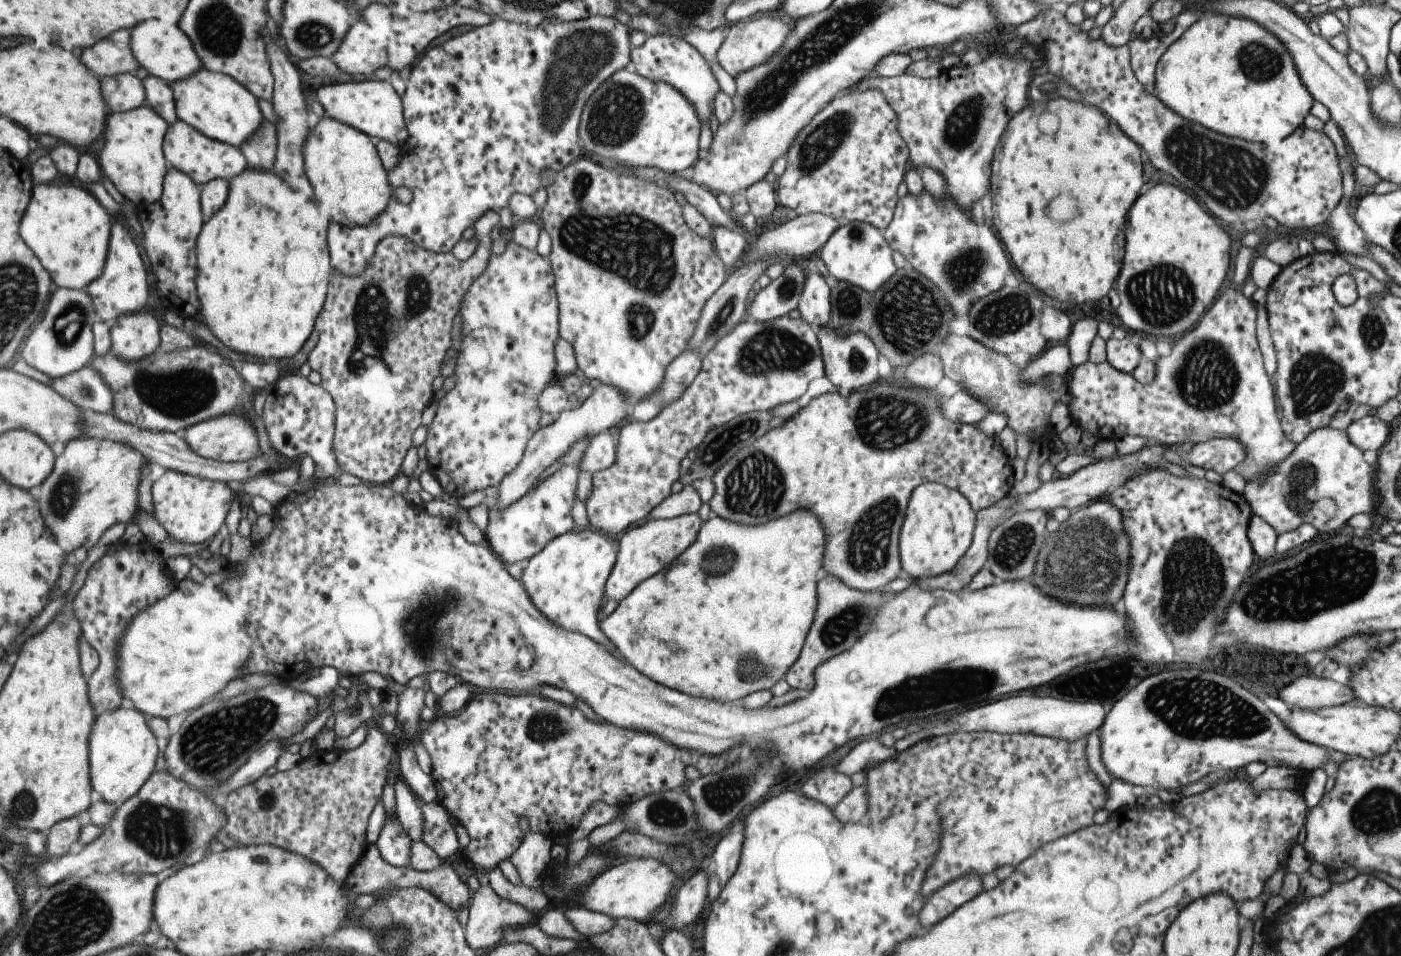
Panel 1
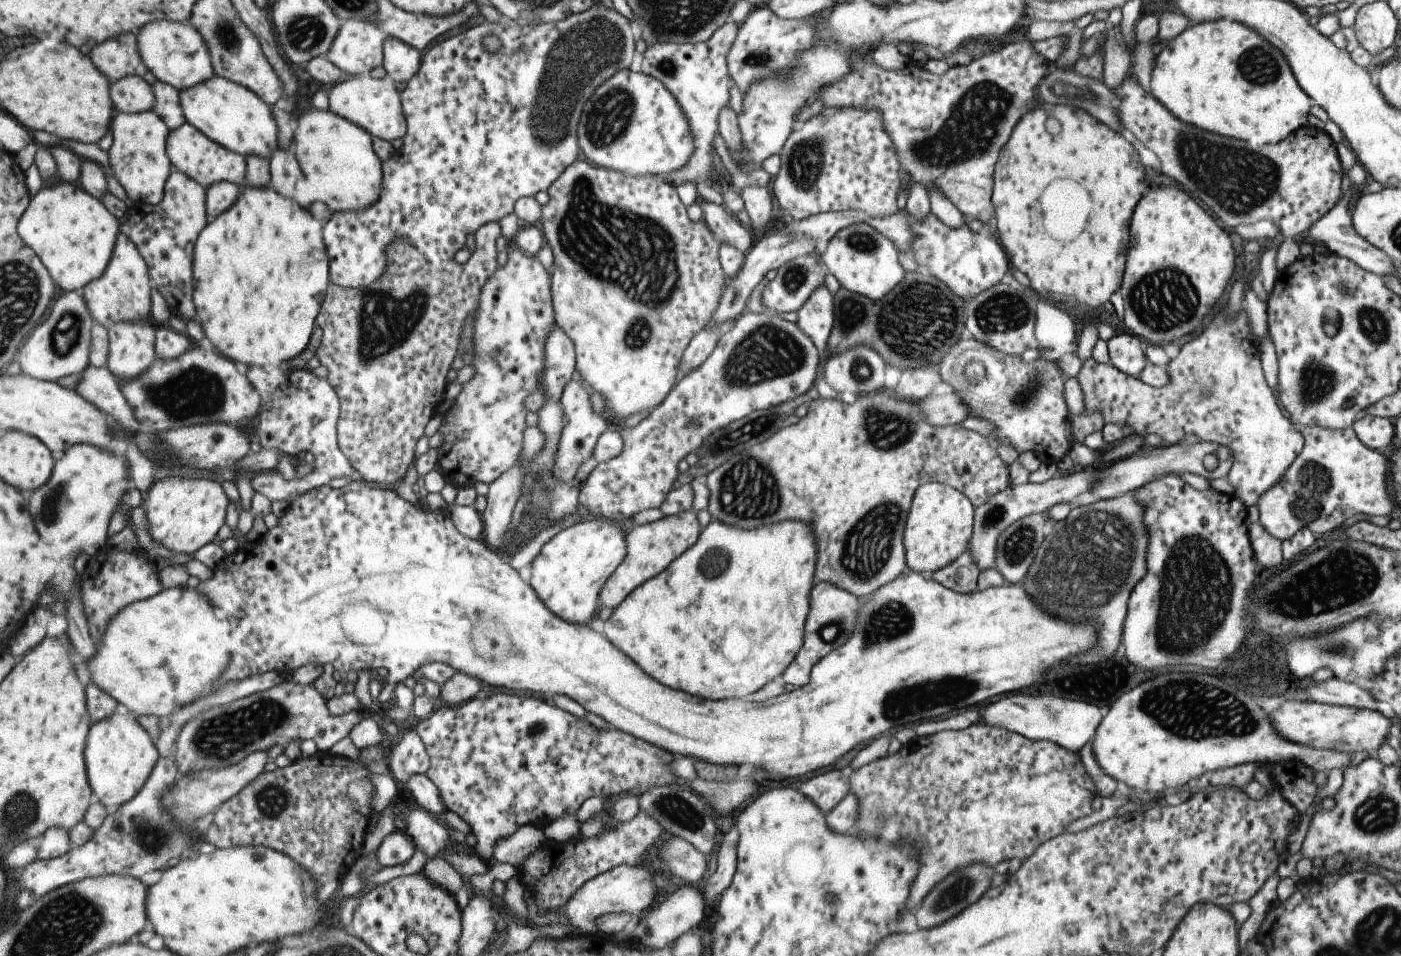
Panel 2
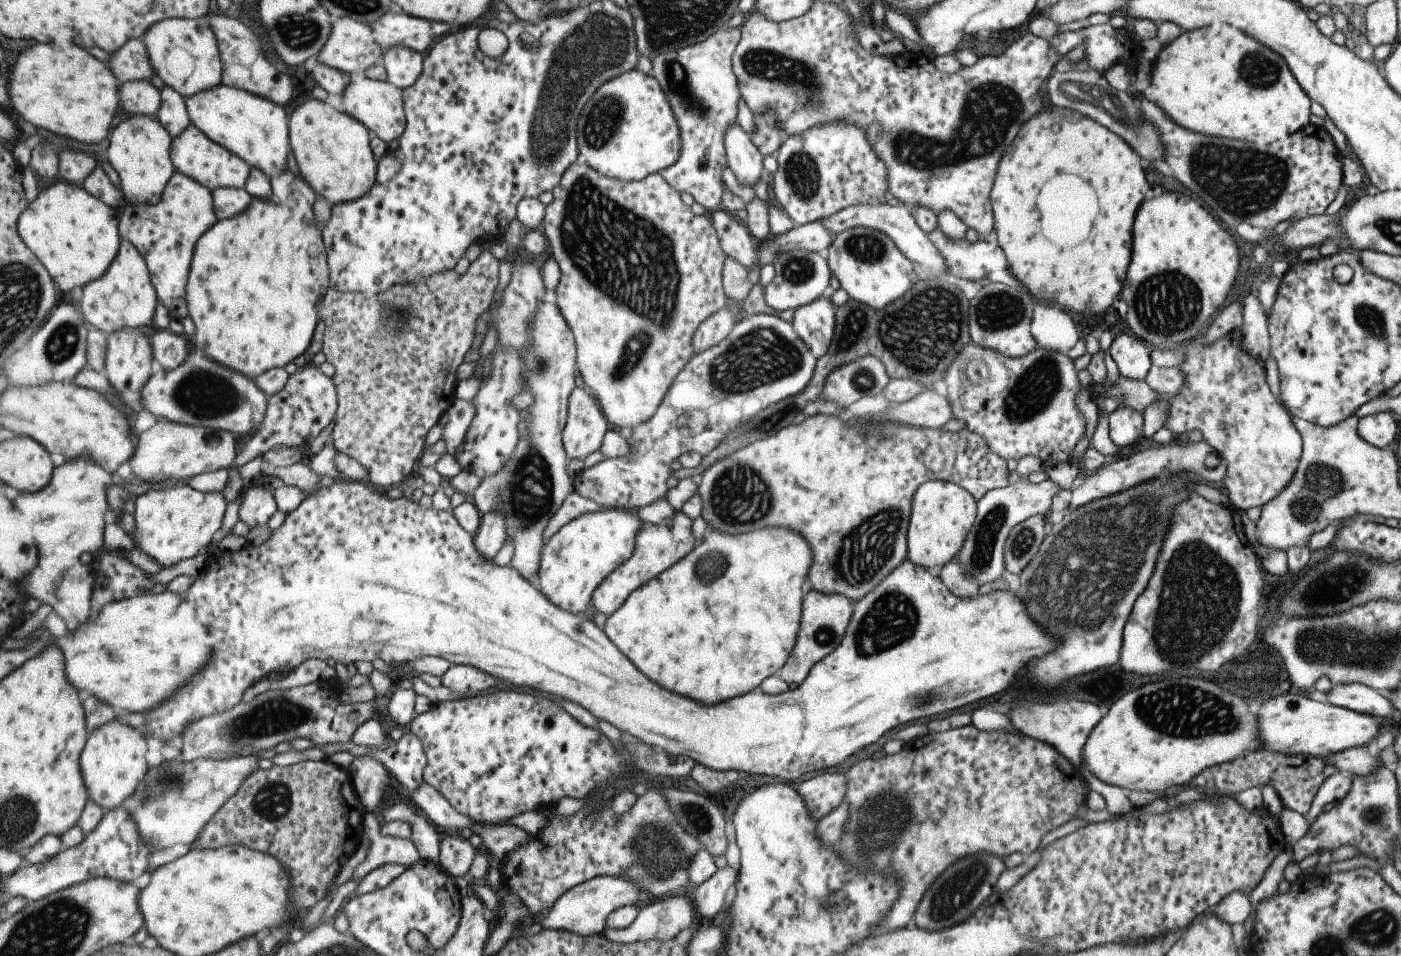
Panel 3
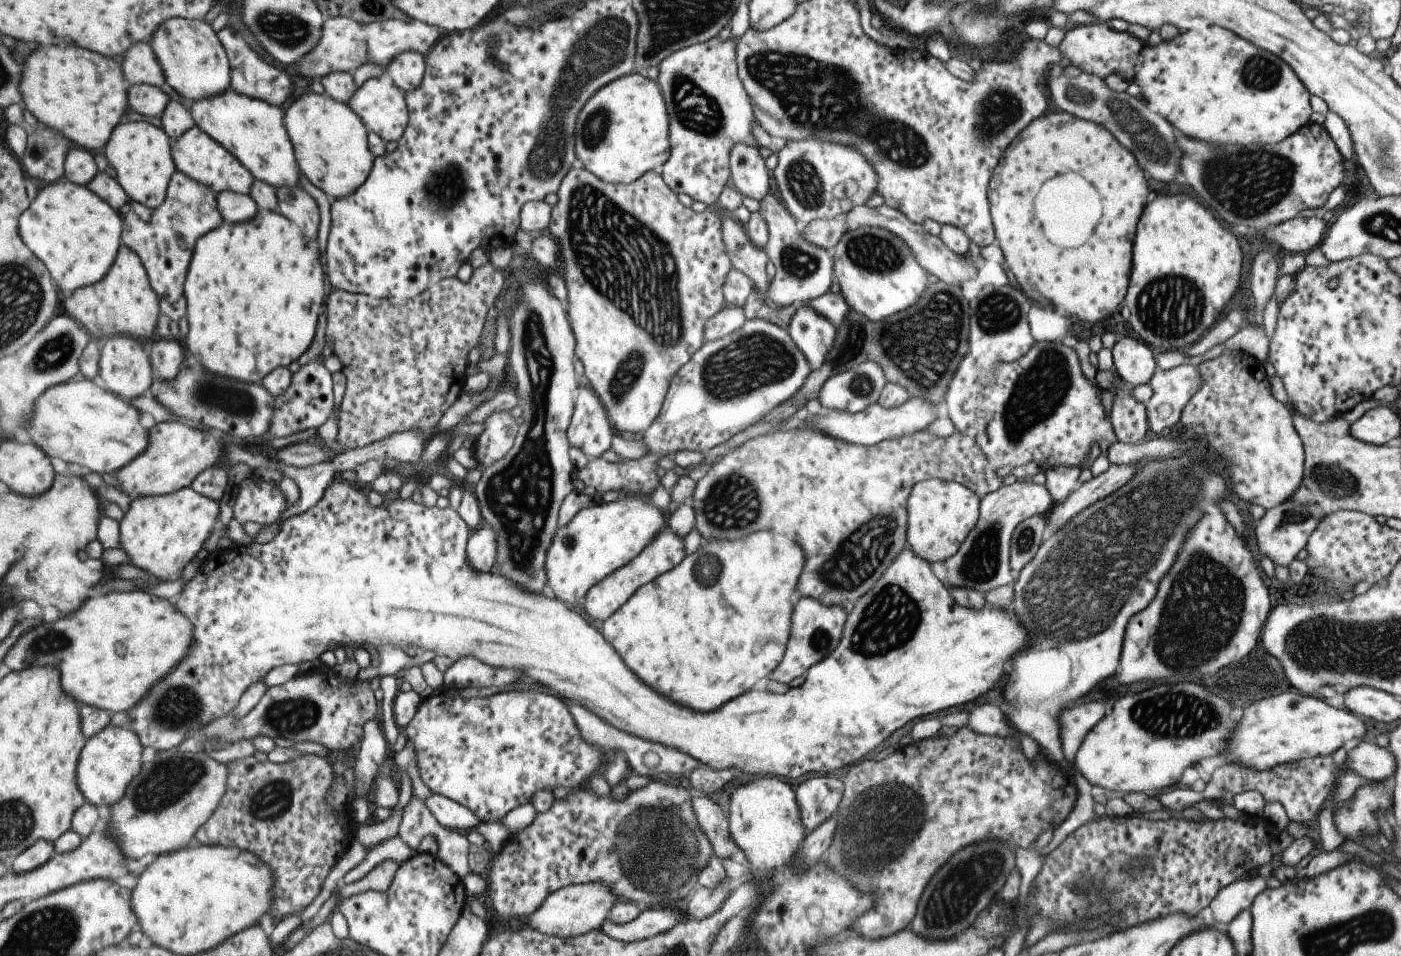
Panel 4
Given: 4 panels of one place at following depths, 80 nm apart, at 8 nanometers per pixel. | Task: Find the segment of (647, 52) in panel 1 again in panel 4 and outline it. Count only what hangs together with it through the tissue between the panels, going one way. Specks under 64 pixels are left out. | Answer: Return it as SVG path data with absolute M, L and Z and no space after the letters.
M715 35L702 43L679 49L661 59L657 83L660 87L668 114L669 158L654 171L659 173L663 182L676 195L687 194L694 201L703 202L707 208L715 208L717 197L722 187L729 183L727 170L728 156L735 143L759 146L749 132L751 122L756 122L750 107L749 97L743 90L736 71L735 41L733 37L726 40Z

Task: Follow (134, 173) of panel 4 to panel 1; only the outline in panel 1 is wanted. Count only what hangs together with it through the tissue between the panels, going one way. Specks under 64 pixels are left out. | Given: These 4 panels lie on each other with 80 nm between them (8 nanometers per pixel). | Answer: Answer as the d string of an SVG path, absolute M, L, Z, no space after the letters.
M149 104L129 112L109 114L104 145L96 156L104 176L134 206L155 205L162 199L164 182L170 166L164 150L169 130L170 124Z

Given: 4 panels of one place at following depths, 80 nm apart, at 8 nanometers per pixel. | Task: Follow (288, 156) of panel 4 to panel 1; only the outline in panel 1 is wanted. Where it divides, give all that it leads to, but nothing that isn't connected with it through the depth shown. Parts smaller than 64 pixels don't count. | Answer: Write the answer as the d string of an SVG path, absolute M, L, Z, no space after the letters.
M207 68L199 69L186 79L169 83L174 92L174 103L179 119L187 121L209 138L241 148L259 130L263 114L258 98L242 83L225 73Z

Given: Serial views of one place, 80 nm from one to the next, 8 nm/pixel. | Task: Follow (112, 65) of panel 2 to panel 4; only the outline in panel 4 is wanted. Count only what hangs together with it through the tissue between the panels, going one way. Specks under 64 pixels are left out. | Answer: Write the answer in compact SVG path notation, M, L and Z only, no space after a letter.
M139 42L127 52L123 60L123 70L125 70L125 78L129 80L129 85L148 84L159 87L166 82L158 56L153 47L146 42Z

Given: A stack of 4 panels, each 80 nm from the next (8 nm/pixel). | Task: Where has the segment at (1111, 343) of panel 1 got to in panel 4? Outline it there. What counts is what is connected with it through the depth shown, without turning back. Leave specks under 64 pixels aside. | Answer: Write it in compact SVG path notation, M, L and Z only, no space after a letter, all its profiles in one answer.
M1119 336L1109 352L1112 354L1113 368L1121 381L1131 387L1148 384L1156 369L1153 360L1156 351L1153 348L1129 336Z

